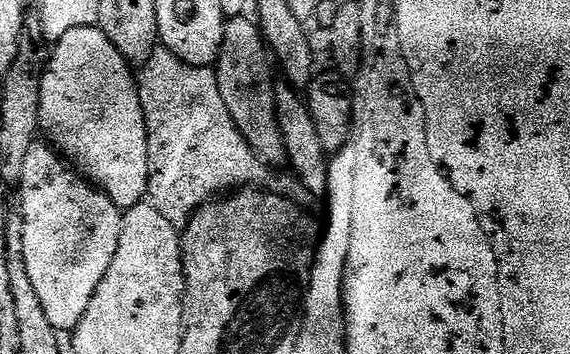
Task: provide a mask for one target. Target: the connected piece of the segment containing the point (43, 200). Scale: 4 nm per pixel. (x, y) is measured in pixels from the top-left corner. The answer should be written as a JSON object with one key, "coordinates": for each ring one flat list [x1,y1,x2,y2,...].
{"coordinates":[[42,141,35,142,26,156,26,188,22,191,22,260,26,262,28,277,32,281,48,319,55,331,73,332,94,301,118,246,122,240,123,212,110,196,90,179,83,177,57,150,46,148]]}

